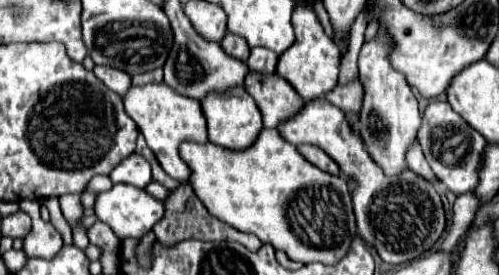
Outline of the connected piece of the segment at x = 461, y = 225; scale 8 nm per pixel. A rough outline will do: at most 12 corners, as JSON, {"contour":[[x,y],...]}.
{"contour":[[472,193],[454,203],[454,219],[440,253],[454,249],[478,209]]}

